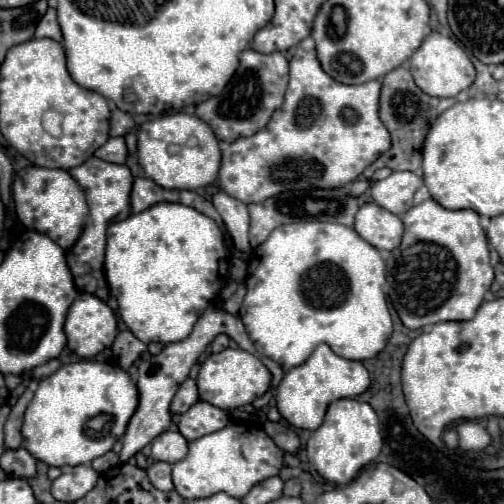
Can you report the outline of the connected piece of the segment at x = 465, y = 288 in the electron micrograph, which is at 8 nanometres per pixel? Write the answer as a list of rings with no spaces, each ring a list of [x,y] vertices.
[[[427,199],[415,207],[411,207],[403,215],[405,235],[401,245],[391,251],[389,269],[387,269],[387,295],[403,321],[409,329],[421,329],[425,325],[441,323],[441,321],[467,321],[473,319],[475,311],[479,309],[485,291],[493,283],[493,267],[489,263],[489,247],[483,227],[479,225],[479,215],[471,209],[451,211],[441,207],[437,201]]]

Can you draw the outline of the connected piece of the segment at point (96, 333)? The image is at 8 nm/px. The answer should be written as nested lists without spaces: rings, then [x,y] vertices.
[[[81,293],[65,321],[67,345],[83,359],[91,359],[111,347],[117,335],[117,319],[113,309],[91,293]]]

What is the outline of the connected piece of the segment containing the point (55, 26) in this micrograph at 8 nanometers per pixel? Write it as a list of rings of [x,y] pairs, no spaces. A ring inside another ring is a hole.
[[[51,7],[47,9],[47,13],[43,15],[43,19],[37,25],[35,37],[49,37],[49,39],[55,39],[59,43],[63,41],[61,29],[59,29],[59,23],[57,23],[57,11],[55,9],[51,9]]]

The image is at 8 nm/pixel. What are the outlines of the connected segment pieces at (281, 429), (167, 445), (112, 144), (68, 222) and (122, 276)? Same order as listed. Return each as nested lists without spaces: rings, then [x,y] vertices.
[[[265,421],[263,425],[265,433],[283,449],[283,451],[289,451],[289,453],[295,453],[299,449],[299,437],[295,433],[295,429],[291,425],[285,425],[285,423],[275,423],[275,421]]]
[[[163,431],[151,443],[151,459],[177,463],[187,455],[187,439],[179,431]]]
[[[109,137],[109,141],[95,151],[95,155],[97,155],[99,159],[103,159],[103,161],[125,163],[125,159],[127,159],[125,139],[123,139],[123,137]]]
[[[33,165],[17,173],[13,181],[13,203],[19,221],[27,229],[35,229],[51,237],[63,249],[69,249],[77,241],[89,213],[83,189],[75,183],[75,179],[67,171],[33,167]]]
[[[159,203],[143,213],[133,213],[119,221],[119,225],[115,225],[115,229],[107,229],[107,233],[111,233],[111,237],[107,237],[105,273],[111,295],[119,301],[119,315],[125,325],[143,343],[175,343],[185,339],[211,299],[219,295],[227,279],[229,257],[219,225],[193,207],[181,203]]]

